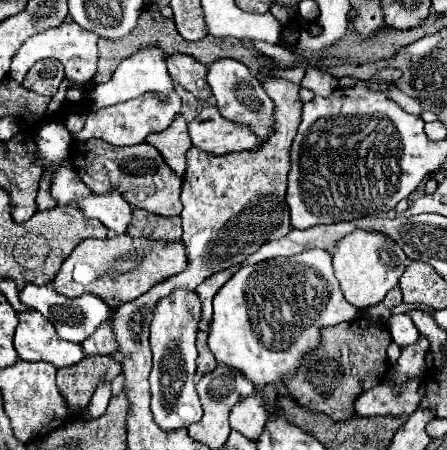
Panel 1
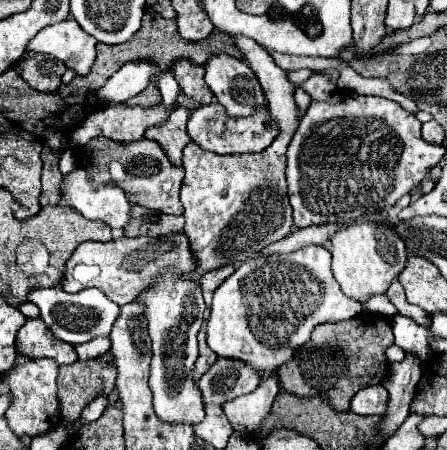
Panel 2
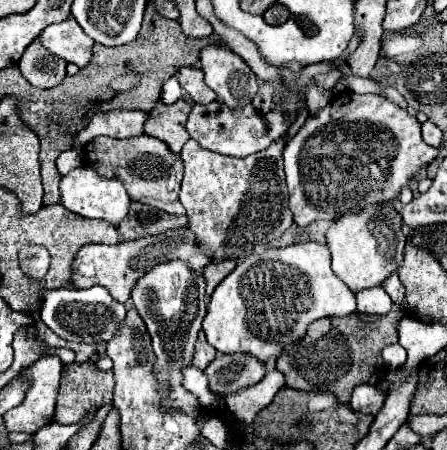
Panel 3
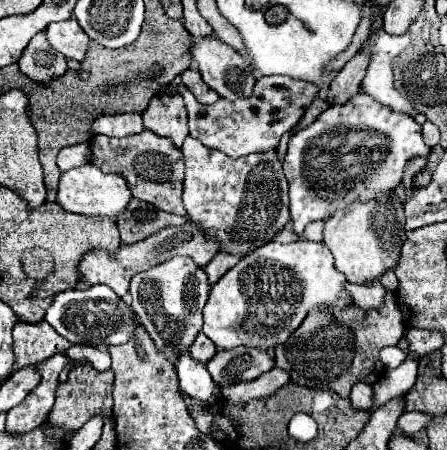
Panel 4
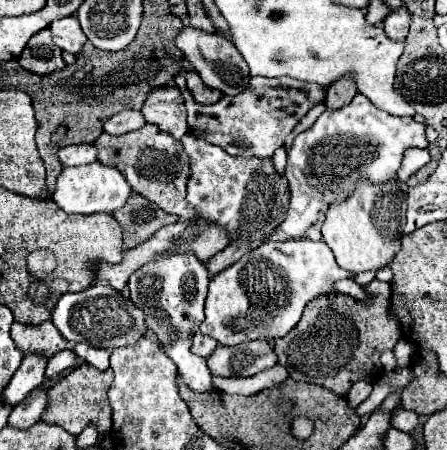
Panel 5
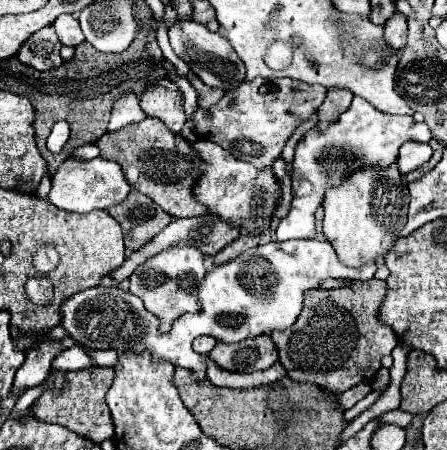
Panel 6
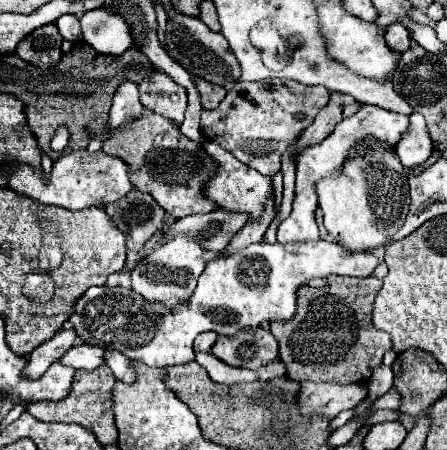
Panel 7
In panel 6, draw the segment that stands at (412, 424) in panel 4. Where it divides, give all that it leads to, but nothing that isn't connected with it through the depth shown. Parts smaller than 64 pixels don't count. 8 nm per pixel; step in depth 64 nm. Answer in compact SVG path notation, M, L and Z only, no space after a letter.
M392 410L392 412L386 412L384 416L380 416L380 420L388 422L388 424L396 424L400 428L406 428L412 424L412 414L410 412L404 412L404 410Z

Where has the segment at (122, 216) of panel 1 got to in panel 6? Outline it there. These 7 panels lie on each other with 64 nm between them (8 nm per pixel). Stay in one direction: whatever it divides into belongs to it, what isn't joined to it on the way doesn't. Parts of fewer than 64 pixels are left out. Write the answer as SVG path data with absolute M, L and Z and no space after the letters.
M68 158L52 176L52 190L48 194L48 202L66 210L86 214L92 210L108 210L120 204L130 192L130 184L122 168L116 162L94 158L94 160L72 160Z

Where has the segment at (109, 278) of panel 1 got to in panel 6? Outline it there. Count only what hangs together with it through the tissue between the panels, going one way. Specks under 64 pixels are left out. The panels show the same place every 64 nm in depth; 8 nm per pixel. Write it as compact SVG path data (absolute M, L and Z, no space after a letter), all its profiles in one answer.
M206 214L206 216L198 216L198 218L176 218L176 220L172 220L162 232L158 232L148 244L144 244L142 248L138 248L136 252L132 252L132 256L128 256L126 260L124 260L124 264L122 266L118 266L118 268L114 268L108 276L112 278L112 280L116 280L118 284L120 282L124 282L126 278L130 278L130 274L140 266L140 264L144 264L148 258L152 258L152 256L156 256L158 252L162 252L162 250L166 250L166 248L170 248L170 246L196 246L202 254L208 254L208 256L214 256L216 252L220 252L224 246L228 246L232 240L236 240L238 238L238 228L232 228L232 224L224 224L218 216L212 216L212 214Z

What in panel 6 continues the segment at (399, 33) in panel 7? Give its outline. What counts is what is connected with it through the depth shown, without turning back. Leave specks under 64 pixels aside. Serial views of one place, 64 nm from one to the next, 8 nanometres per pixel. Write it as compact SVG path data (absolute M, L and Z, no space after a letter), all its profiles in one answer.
M396 12L386 24L384 24L384 38L388 40L388 44L396 50L402 50L406 44L406 36L408 36L408 24L406 24L406 16Z

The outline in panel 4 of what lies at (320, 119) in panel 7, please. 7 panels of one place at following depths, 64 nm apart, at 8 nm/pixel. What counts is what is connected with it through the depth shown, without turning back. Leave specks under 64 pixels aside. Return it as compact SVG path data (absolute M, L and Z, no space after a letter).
M360 50L338 74L336 78L332 80L330 84L330 90L326 94L328 102L330 104L344 104L352 94L358 92L358 86L366 74L366 68L368 68L368 62L370 62L370 54Z

